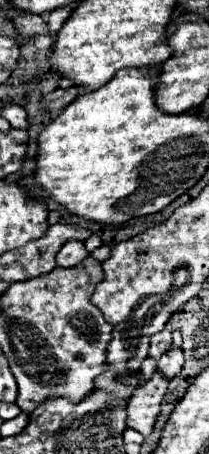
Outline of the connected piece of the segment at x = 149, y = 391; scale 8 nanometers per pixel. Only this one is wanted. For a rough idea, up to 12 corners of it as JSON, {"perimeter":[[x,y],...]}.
{"perimeter":[[159,372],[127,404],[127,428],[151,434],[169,382]]}

